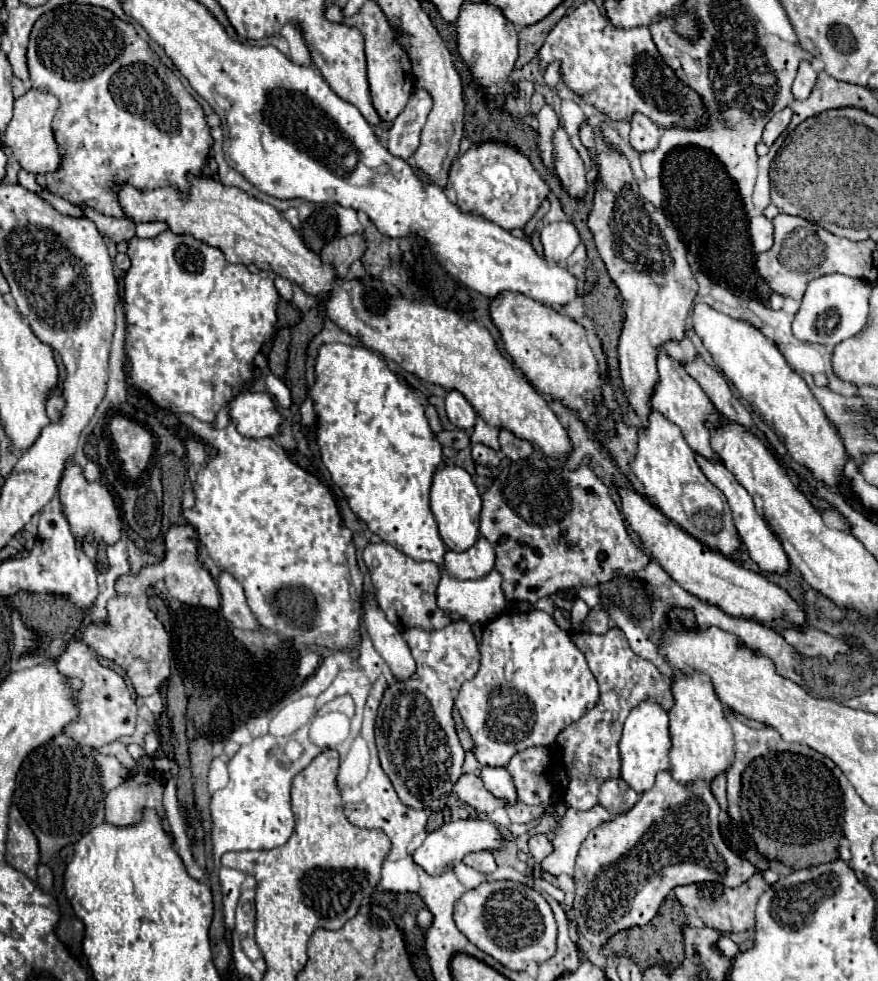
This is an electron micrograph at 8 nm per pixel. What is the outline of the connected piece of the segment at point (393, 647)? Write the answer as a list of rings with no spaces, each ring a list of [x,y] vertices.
[[[367,591],[363,595],[363,611],[365,611],[365,629],[375,649],[387,661],[393,677],[397,679],[411,677],[415,671],[415,661],[411,657],[407,643],[401,637],[401,631],[387,619],[385,611],[377,603],[377,597],[369,595]]]

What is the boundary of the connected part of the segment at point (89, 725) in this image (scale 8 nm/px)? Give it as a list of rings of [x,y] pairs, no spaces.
[[[77,637],[69,643],[69,655],[61,655],[57,661],[59,673],[67,679],[77,677],[81,679],[81,687],[77,689],[77,697],[75,697],[75,705],[77,705],[77,719],[73,719],[71,723],[65,725],[65,733],[75,739],[79,745],[87,745],[87,747],[103,747],[119,737],[127,737],[135,731],[135,719],[137,719],[137,705],[131,699],[131,693],[127,689],[127,683],[121,675],[117,675],[113,669],[103,667],[97,661],[95,651],[87,649],[87,645],[83,645],[83,641],[79,641]]]

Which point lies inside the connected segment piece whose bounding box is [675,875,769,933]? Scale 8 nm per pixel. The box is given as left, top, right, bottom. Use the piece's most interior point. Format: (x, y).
(727, 910)

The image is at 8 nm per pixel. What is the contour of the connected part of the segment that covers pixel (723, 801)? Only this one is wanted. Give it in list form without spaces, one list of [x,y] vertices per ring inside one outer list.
[[[719,773],[717,777],[711,779],[711,791],[719,803],[719,807],[725,811],[727,809],[727,797],[725,797],[725,775]]]

